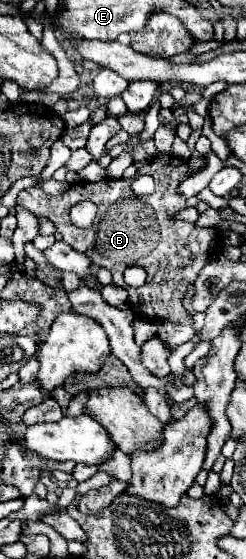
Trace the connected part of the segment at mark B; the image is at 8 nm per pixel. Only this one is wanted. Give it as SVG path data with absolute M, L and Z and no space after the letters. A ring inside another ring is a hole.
M157 154L143 168L137 170L137 176L141 176L141 174L151 174L155 178L157 190L151 196L135 196L133 190L131 190L131 182L133 182L131 178L119 178L119 180L105 178L101 182L93 182L93 184L91 182L77 182L77 184L69 186L69 190L65 190L57 196L51 196L51 194L43 192L39 186L33 186L33 188L27 188L27 190L19 192L17 204L27 208L29 212L33 212L37 218L49 218L57 226L65 244L69 244L77 252L87 254L89 260L95 266L107 268L113 274L113 284L123 286L129 292L131 310L137 316L169 320L169 322L175 322L175 324L193 324L191 316L183 308L183 296L185 296L187 286L193 284L195 278L199 276L199 270L213 258L211 244L213 244L213 240L217 240L217 232L215 232L215 228L195 228L193 224L175 220L175 214L185 208L185 198L179 194L177 188L179 188L179 182L183 182L187 176L191 176L187 160L181 160L181 158L171 156L171 154ZM79 200L91 200L97 206L97 218L95 218L91 228L77 228L69 220L69 210ZM129 266L145 268L147 280L141 288L131 288L131 286L125 284L123 272Z

